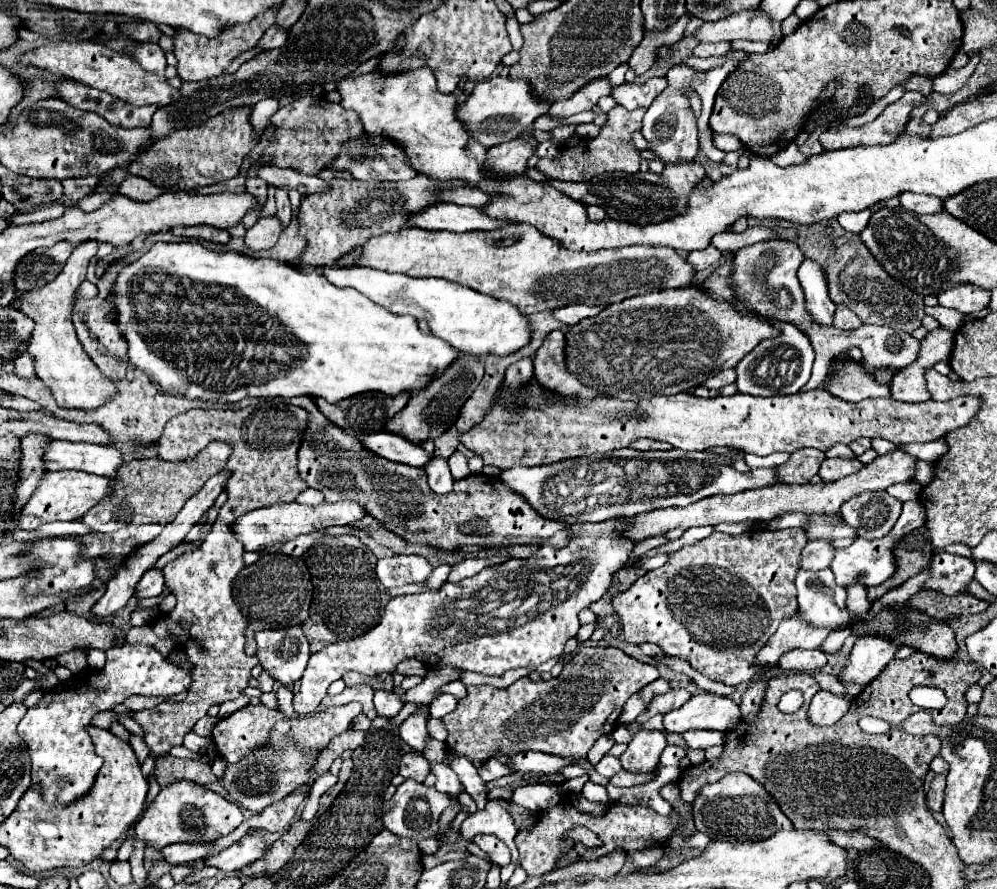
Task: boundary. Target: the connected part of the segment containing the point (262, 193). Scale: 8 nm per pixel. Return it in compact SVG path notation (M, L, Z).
M249 177L247 179L247 191L255 193L255 197L263 197L263 201L267 201L267 181L259 179L259 177Z

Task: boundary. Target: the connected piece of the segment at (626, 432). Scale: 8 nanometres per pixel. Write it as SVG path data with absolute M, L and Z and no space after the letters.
M537 381L519 393L527 397L525 407L515 413L505 411L495 401L487 411L487 417L461 437L461 443L475 455L483 457L485 465L511 469L515 465L549 465L593 453L605 455L613 449L629 447L641 437L667 441L683 451L729 447L755 455L771 455L775 451L795 453L803 447L827 451L835 443L847 445L859 437L881 437L895 445L915 441L925 443L967 425L981 405L981 401L971 395L943 403L933 399L923 403L901 403L891 397L847 403L831 397L825 389L783 397L753 397L737 393L733 397L719 395L715 399L699 399L691 393L679 393L671 397L655 397L653 401L619 401L603 397L575 403L555 397L555 393L545 393Z

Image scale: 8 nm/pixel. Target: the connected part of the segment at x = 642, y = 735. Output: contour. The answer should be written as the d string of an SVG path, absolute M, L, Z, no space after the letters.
M639 731L633 735L627 751L619 757L625 771L653 773L659 765L659 755L667 747L663 731Z

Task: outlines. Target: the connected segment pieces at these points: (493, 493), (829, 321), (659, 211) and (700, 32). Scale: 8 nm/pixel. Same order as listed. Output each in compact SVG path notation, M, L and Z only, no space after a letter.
M309 423L297 455L299 477L307 487L317 489L325 495L327 503L341 499L359 501L371 517L375 517L385 529L397 533L423 531L431 537L423 537L417 543L427 545L435 551L457 551L459 547L495 547L507 549L515 545L539 545L543 539L553 537L565 525L559 521L545 519L539 515L519 493L501 483L499 477L469 475L455 481L453 491L437 495L427 485L423 467L399 465L367 453L359 441L337 425L315 425Z
M805 259L799 267L799 281L805 295L805 309L813 323L821 327L833 325L833 313L837 305L833 305L829 299L823 267L811 259Z
M699 163L691 165L675 165L665 167L661 173L605 173L595 177L593 181L569 183L569 181L547 181L555 185L555 189L567 193L573 199L583 199L587 205L599 205L607 209L609 217L617 217L619 221L631 221L633 225L649 225L665 221L673 215L687 211L687 193L705 179L705 169Z
M755 9L751 13L741 13L741 15L735 13L715 23L703 23L701 29L697 29L693 37L699 43L719 43L719 41L735 41L735 39L767 43L771 39L771 25L767 17L763 17Z

